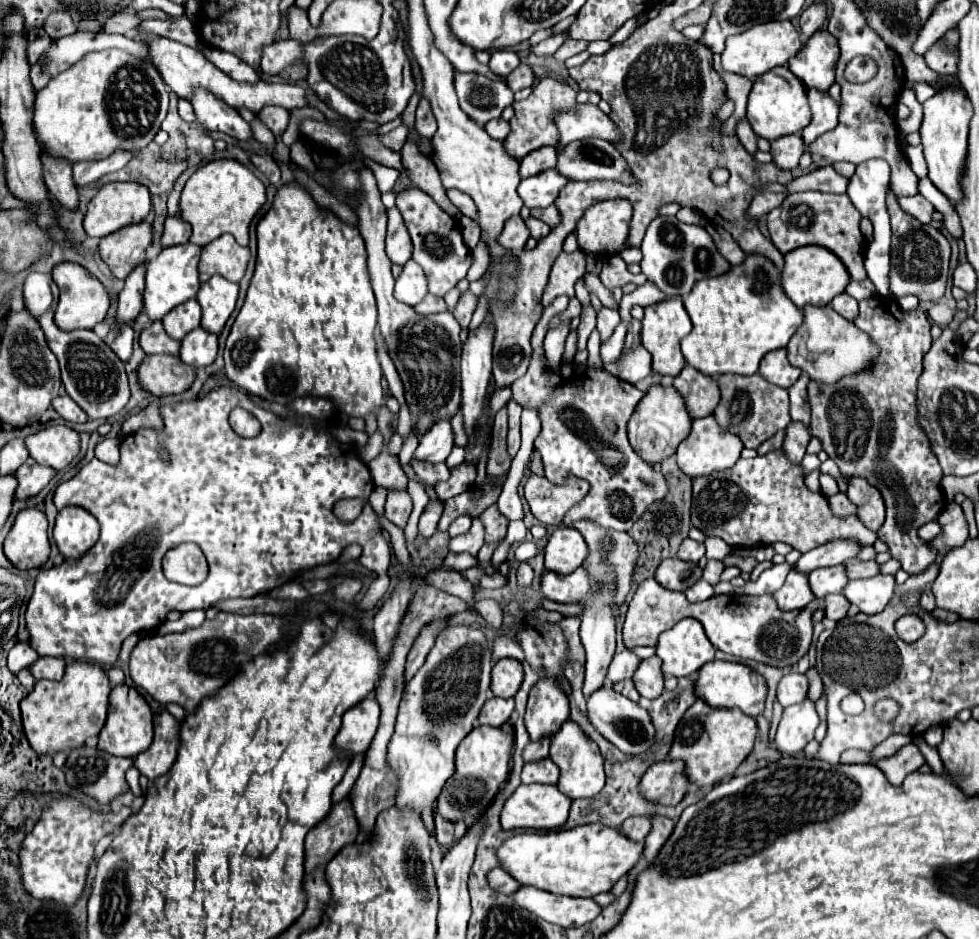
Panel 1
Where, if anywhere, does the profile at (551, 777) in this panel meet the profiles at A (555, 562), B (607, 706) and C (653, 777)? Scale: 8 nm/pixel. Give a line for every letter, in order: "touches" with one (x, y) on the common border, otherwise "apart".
A: apart
B: apart
C: apart

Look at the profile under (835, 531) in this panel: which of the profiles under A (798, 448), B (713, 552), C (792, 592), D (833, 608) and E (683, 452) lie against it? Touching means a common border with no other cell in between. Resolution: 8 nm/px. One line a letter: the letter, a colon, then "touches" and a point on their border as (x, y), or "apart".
A: touches (788, 458)
B: touches (722, 539)
C: apart
D: apart
E: touches (717, 470)

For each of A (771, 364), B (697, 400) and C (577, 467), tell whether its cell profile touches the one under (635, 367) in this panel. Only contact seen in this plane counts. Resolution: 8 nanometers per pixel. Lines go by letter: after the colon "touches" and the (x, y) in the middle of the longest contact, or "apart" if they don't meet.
A: apart
B: apart
C: touches (626, 381)

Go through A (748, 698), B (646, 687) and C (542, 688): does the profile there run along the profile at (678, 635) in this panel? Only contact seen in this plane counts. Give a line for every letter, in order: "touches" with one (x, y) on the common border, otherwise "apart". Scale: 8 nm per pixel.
A: touches (705, 663)
B: touches (661, 665)
C: apart

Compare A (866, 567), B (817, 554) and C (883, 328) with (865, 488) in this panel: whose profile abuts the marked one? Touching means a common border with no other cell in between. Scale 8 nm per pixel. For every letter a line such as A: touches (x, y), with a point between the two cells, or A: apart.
A: apart
B: apart
C: touches (881, 496)

